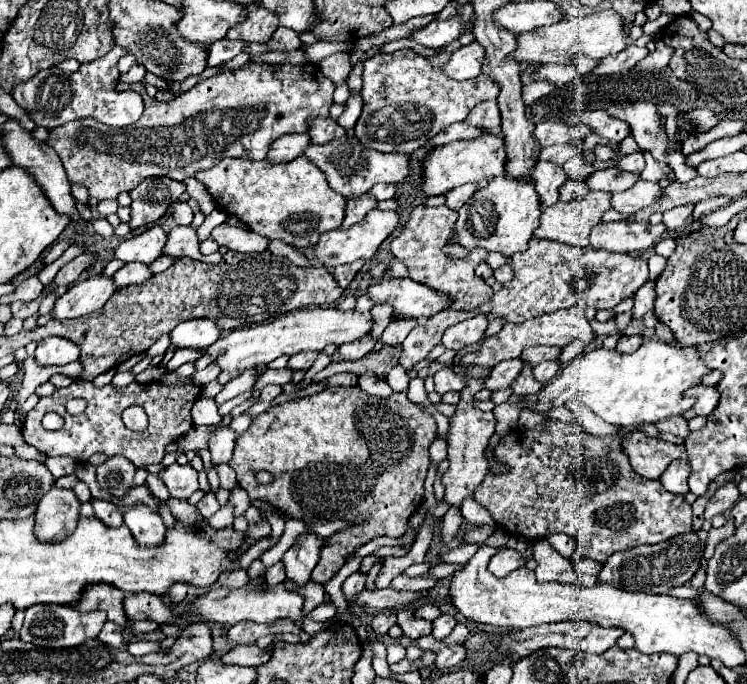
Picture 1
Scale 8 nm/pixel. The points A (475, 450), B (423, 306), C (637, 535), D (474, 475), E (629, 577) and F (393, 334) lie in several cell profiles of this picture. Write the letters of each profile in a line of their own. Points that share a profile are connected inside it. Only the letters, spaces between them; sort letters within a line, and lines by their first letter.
A D
B
C
E
F

